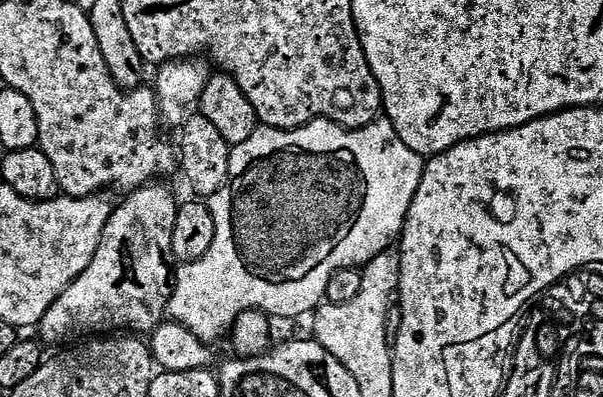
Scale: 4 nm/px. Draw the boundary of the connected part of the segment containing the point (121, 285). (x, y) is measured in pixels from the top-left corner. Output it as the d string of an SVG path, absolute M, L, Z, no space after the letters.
M143 184L135 190L115 211L106 215L103 233L84 265L81 273L60 293L59 297L48 306L43 313L41 329L43 329L44 347L59 342L63 334L67 334L76 326L79 330L95 330L91 332L119 332L122 326L132 326L135 330L143 330L151 322L151 313L155 305L163 298L163 289L169 286L169 270L167 274L168 255L165 247L169 242L169 224L174 223L177 213L177 201L163 186Z

